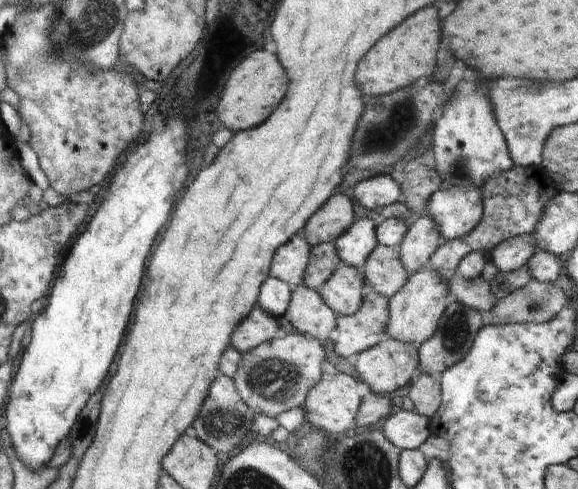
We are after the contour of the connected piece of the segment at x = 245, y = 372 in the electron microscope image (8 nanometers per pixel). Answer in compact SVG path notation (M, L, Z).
M281 333L256 349L242 354L232 381L244 403L263 416L277 417L280 413L304 406L308 391L322 377L325 359L324 344L303 333Z

